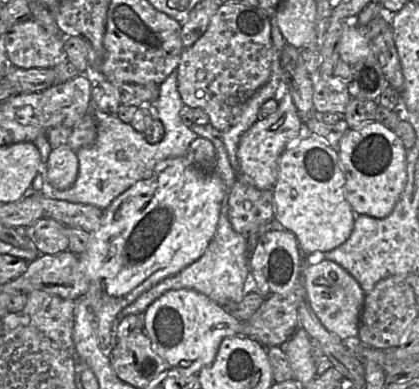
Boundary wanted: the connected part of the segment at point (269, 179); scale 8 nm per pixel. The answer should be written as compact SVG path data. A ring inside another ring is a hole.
M282 82L278 89L279 95L274 98L279 102L275 113L267 118L258 119L240 138L237 157L240 171L236 176L244 176L253 186L260 190L272 190L278 175L278 164L281 154L295 143L300 136L308 134L308 129L303 124L292 95L286 84Z

